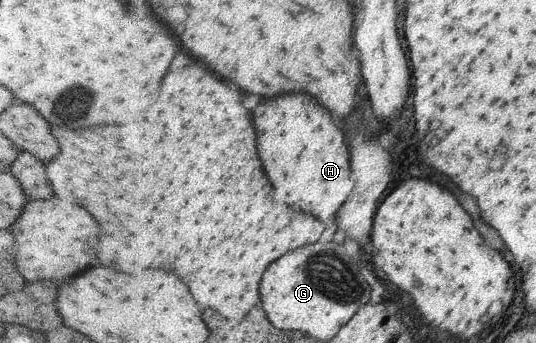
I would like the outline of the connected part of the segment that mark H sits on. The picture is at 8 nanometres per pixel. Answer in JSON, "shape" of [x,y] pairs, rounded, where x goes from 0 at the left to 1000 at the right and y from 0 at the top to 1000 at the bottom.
{"shape":[[[526,280],[526,292],[500,292],[478,321],[478,367],[485,385],[485,443],[493,484],[511,531],[515,592],[563,606],[597,641],[627,641],[664,531],[657,525],[657,443],[642,379],[627,362],[619,327],[582,280]]]}

